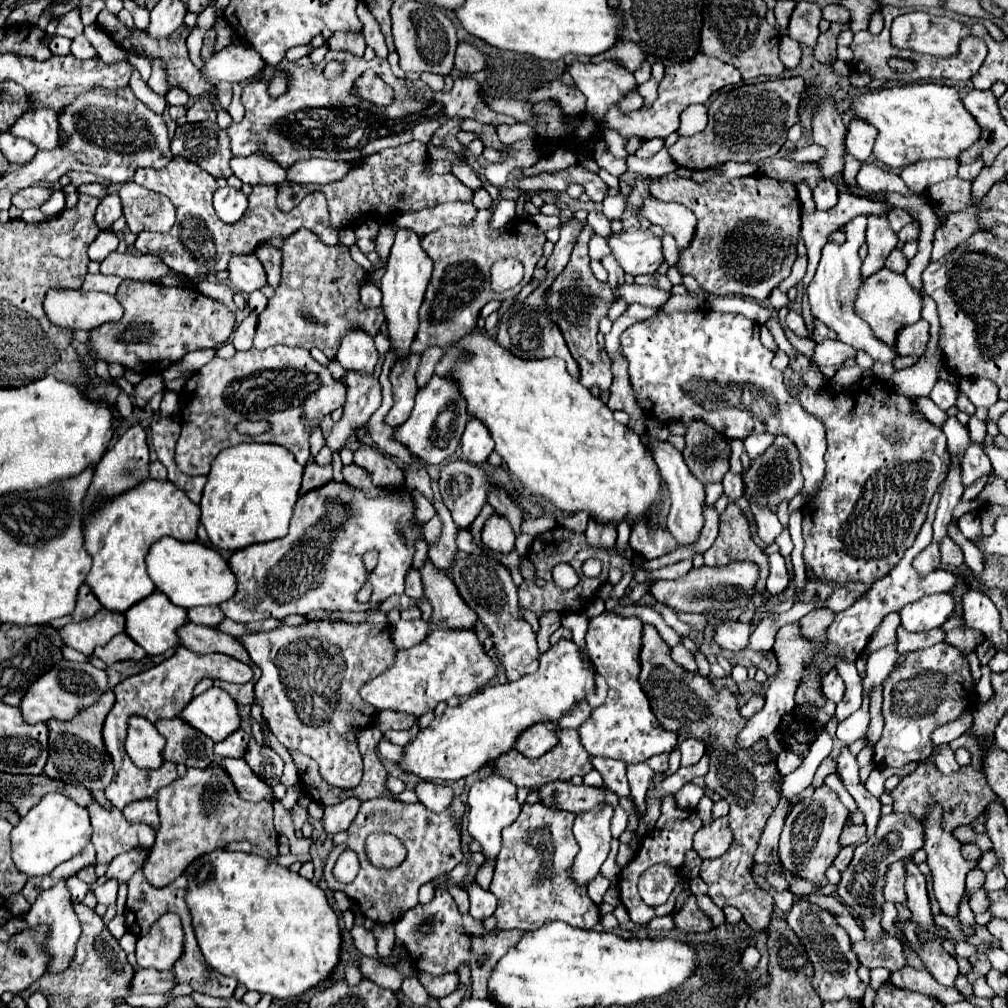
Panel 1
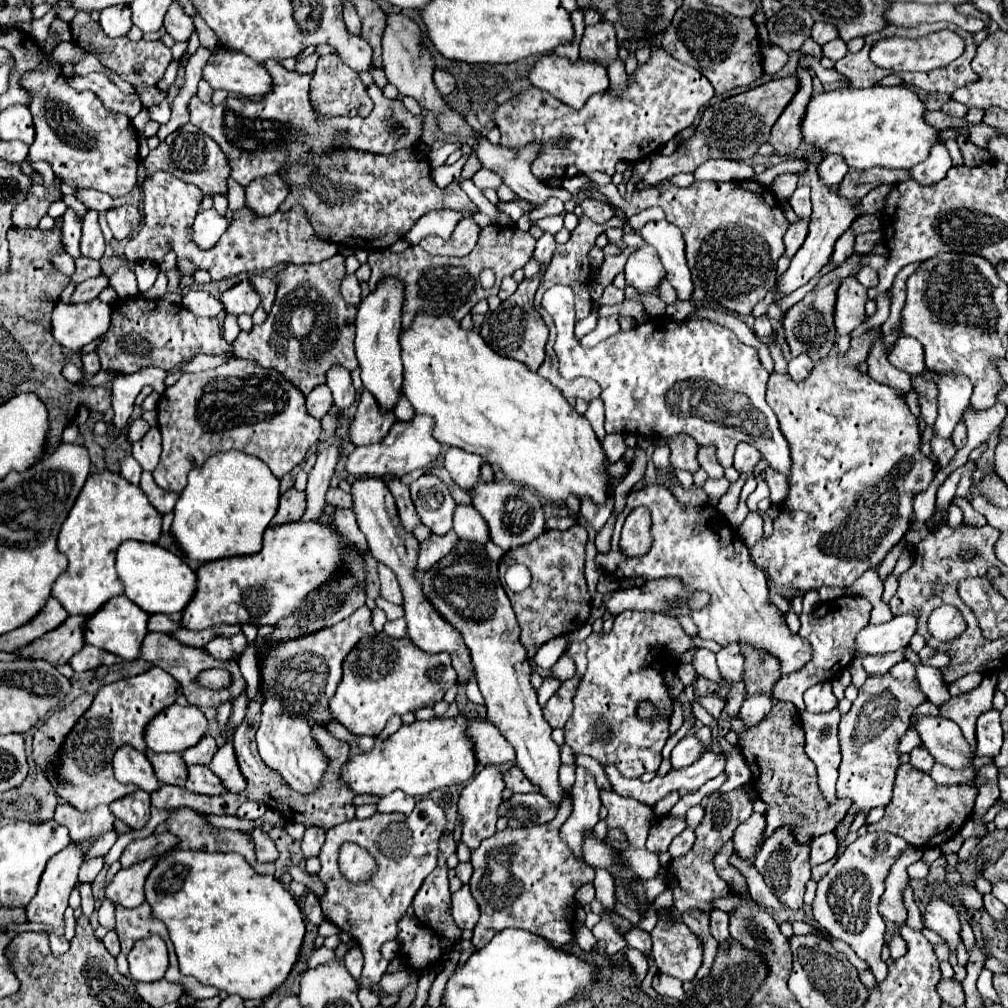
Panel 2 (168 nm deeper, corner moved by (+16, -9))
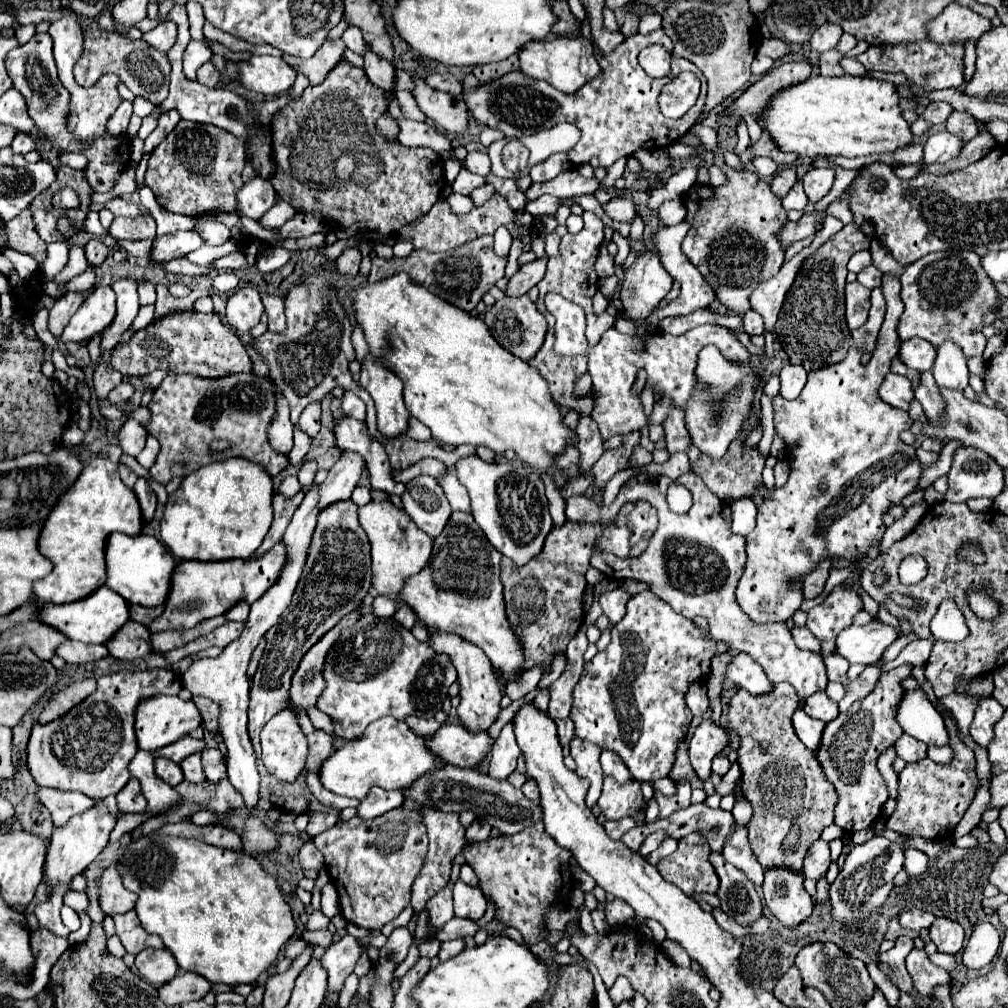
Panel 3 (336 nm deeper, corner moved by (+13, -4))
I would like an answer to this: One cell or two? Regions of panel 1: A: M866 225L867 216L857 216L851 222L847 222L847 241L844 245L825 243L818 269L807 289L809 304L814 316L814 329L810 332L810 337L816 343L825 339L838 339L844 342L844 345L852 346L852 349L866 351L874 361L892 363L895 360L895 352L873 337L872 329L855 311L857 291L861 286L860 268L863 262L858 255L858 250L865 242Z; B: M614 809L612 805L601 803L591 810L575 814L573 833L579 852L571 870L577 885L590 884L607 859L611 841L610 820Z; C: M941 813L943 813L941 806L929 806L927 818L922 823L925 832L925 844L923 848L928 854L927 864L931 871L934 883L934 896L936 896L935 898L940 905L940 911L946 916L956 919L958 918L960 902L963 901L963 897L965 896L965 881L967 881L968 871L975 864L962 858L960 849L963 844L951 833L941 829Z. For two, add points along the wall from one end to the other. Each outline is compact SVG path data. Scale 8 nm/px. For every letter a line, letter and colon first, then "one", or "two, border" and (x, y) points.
A: two, border (814, 319), (816, 318), (823, 322), (837, 338)
B: one
C: one

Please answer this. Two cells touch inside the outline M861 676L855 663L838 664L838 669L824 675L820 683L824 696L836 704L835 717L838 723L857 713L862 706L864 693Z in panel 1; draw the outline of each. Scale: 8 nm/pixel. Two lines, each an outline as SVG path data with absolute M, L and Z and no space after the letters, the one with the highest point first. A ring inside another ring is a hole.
M855 663L838 664L838 674L843 678L845 684L845 692L842 701L836 705L835 717L838 723L851 717L852 714L857 713L857 710L862 706L864 693L863 693L863 682L861 676L856 671Z
M833 669L831 673L824 675L823 681L820 683L824 696L836 705L842 701L845 692L845 684L843 678L838 674L837 669Z

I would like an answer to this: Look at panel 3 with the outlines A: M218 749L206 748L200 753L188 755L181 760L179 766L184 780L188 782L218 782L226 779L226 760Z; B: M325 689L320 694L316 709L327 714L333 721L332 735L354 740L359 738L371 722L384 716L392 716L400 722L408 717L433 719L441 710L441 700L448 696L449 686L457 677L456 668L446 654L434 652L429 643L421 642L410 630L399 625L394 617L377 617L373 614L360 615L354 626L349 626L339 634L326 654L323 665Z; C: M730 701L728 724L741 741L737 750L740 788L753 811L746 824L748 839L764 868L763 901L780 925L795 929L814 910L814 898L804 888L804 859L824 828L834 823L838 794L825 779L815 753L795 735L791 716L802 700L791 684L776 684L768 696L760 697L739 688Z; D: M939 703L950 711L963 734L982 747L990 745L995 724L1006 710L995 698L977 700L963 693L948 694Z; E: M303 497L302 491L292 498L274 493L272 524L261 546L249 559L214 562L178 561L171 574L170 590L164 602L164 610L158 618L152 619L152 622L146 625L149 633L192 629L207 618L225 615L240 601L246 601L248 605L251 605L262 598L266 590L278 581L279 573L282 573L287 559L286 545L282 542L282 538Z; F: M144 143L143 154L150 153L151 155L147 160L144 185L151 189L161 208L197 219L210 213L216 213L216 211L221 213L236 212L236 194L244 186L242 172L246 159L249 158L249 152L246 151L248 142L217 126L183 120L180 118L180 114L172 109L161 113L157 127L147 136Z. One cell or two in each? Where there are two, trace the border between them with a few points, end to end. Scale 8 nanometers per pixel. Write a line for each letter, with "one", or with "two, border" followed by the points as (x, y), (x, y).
A: two, border (200, 752), (202, 772), (206, 780)
B: one
C: two, border (764, 871), (775, 867), (787, 867), (802, 873)
D: two, border (978, 700), (967, 728), (970, 736)
E: two, border (281, 541), (258, 558), (248, 559)
F: two, border (182, 119), (166, 136), (150, 153)

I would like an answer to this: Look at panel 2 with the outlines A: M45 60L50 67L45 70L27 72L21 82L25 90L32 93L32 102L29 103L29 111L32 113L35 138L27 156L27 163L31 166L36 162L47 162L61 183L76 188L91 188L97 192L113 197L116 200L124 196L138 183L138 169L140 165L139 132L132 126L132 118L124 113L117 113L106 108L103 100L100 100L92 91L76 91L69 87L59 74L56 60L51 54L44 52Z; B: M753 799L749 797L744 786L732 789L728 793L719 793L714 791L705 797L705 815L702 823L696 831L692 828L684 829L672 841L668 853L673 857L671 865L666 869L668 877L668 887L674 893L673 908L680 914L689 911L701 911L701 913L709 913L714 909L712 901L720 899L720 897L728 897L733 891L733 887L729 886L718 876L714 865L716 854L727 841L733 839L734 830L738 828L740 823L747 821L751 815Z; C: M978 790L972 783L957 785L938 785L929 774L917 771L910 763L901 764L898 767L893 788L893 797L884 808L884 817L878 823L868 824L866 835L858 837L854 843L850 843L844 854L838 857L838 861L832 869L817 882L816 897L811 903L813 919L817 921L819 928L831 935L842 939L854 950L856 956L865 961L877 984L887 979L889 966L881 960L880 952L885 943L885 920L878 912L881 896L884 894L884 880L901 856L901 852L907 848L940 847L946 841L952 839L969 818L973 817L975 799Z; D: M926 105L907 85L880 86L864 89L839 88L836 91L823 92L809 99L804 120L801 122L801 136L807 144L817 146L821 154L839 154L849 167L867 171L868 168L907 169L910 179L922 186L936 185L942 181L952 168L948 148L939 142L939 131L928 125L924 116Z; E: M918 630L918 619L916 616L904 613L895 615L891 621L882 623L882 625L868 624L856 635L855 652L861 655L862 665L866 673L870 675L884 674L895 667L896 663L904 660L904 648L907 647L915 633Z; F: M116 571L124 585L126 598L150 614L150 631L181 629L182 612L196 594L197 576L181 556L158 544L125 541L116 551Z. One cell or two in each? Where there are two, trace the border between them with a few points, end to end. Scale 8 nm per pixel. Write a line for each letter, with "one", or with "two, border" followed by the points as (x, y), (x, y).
A: one
B: two, border (695, 831), (694, 841), (688, 852), (673, 858)
C: two, border (868, 830), (888, 830), (899, 835), (910, 846)
D: two, border (938, 142), (931, 148), (926, 158), (917, 162), (909, 170)
E: two, border (903, 649), (892, 650), (889, 653), (874, 653), (862, 656)
F: two, border (181, 612), (157, 612), (150, 615)

